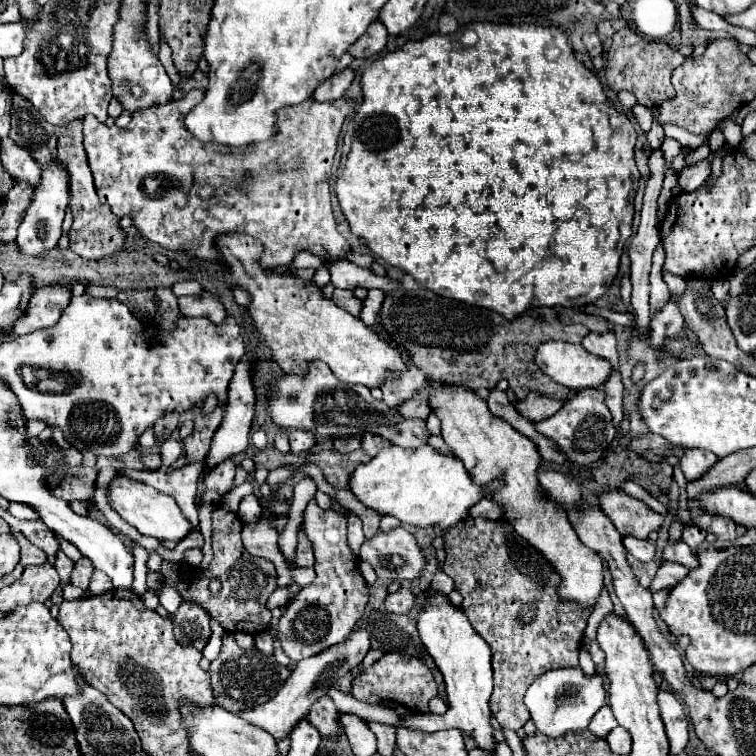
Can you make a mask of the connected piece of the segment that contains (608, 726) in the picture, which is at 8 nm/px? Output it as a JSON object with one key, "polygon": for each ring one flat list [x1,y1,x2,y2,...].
{"polygon":[[605,705,605,707,601,707,601,711,597,711,597,713,593,715,593,719,591,719,591,723,589,723,587,729,589,729,593,735,597,735,597,737,607,737,607,733,609,733,611,729,615,729,615,727,617,727,617,719,613,717,611,707]]}

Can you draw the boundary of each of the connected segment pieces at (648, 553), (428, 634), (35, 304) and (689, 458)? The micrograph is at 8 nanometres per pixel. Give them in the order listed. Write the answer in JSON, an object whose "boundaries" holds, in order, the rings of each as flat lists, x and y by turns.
{"boundaries":[[[623,537,623,547,627,553,637,557,639,561,651,561,655,557,655,545,651,541,641,541,637,537]],[[443,593,427,595,427,603,417,617,417,627,427,653,433,657,437,669,443,675,449,711,441,717,433,717,435,721,421,721,421,715,411,715,409,719,405,717,403,723,407,727,429,731,429,733,441,729,459,729,461,733,467,733,479,749,493,753,495,737,493,737,491,709,489,709,489,699,493,691,493,671,491,671,489,645,473,631,463,611,451,605]],[[49,285,49,287,37,289,35,295,31,297,27,313,17,321,11,339,25,335,29,331,55,325,61,317,61,311,69,305,71,297,73,297,71,289,61,287,61,285]],[[687,449,681,457,681,471,685,473,687,481,695,481,705,475,705,471,709,471,715,461,717,457,705,449]]]}

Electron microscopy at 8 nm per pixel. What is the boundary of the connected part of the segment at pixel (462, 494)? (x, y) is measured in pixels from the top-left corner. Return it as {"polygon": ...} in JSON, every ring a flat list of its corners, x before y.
{"polygon":[[423,445,415,451,403,447,387,447,379,451,371,461,357,465,349,477,349,491,381,517,391,515,401,523,415,527,437,525,443,533,467,519,473,503,489,493,469,477,459,459,445,457,431,445]]}

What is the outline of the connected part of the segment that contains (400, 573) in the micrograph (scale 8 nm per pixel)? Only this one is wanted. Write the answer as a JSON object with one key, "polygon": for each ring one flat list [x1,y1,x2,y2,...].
{"polygon":[[403,527,389,533,381,531,373,539,367,539,361,545,359,555,363,561,373,565,377,577,391,581,419,579,427,563,423,551,415,543,415,537]]}

